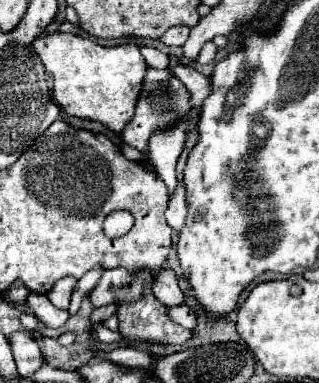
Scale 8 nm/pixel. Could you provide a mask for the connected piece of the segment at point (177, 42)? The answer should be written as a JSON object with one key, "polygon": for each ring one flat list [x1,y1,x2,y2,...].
{"polygon":[[172,26,172,28,160,38,160,42,166,44,166,46,182,46,182,44,186,42,186,38,188,38,188,32,190,32,188,26]]}

